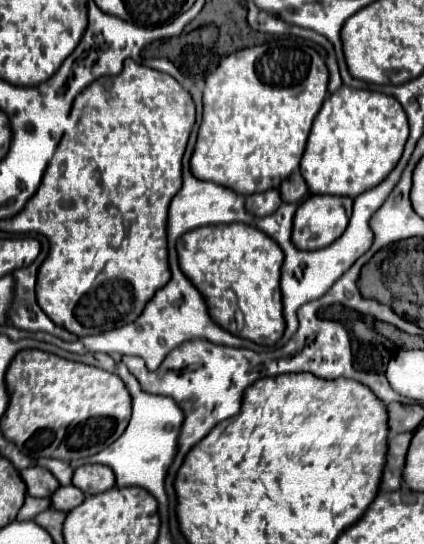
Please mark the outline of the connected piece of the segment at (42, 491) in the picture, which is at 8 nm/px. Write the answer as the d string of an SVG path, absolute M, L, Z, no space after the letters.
M31 466L21 472L21 478L27 484L27 494L35 498L49 498L57 488L57 478L43 466Z

